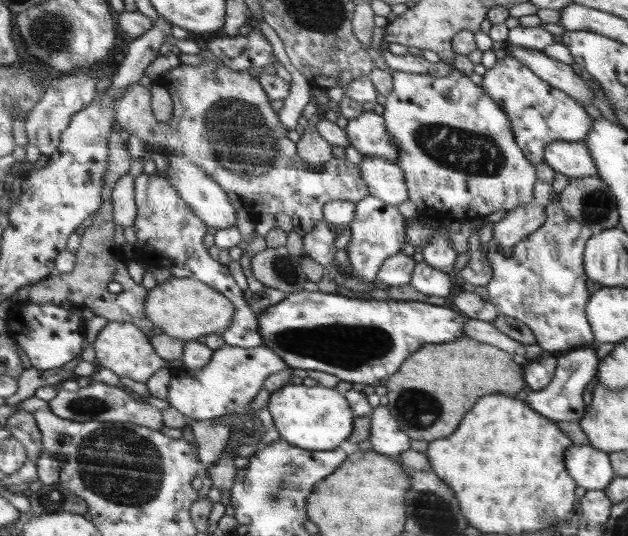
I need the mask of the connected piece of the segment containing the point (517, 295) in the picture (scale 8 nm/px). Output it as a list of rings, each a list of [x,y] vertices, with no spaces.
[[[557,201],[548,205],[547,210],[546,224],[520,241],[512,253],[504,253],[499,242],[491,239],[484,255],[492,266],[492,279],[485,286],[489,301],[499,314],[512,316],[528,325],[537,346],[550,355],[589,346],[595,341],[595,333],[587,318],[591,295],[586,287],[588,277],[584,266],[587,242],[594,232],[587,224],[568,215]]]

